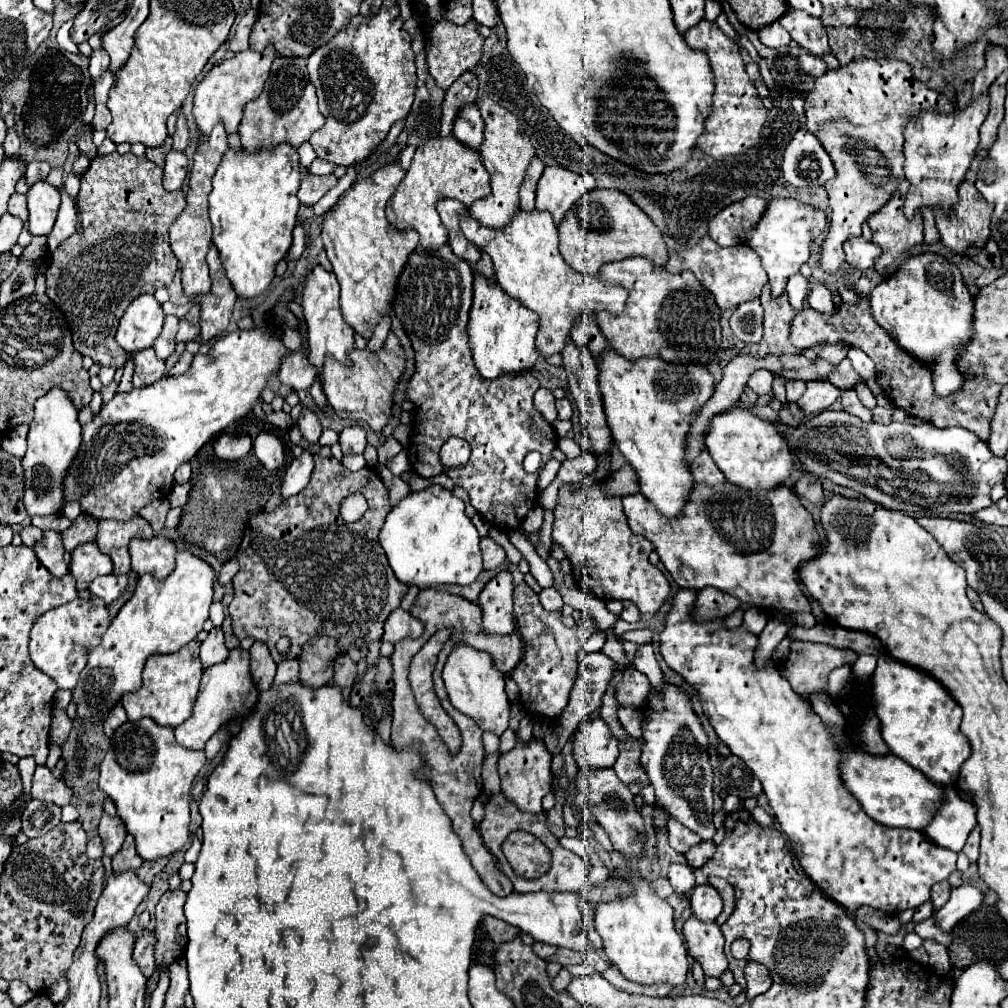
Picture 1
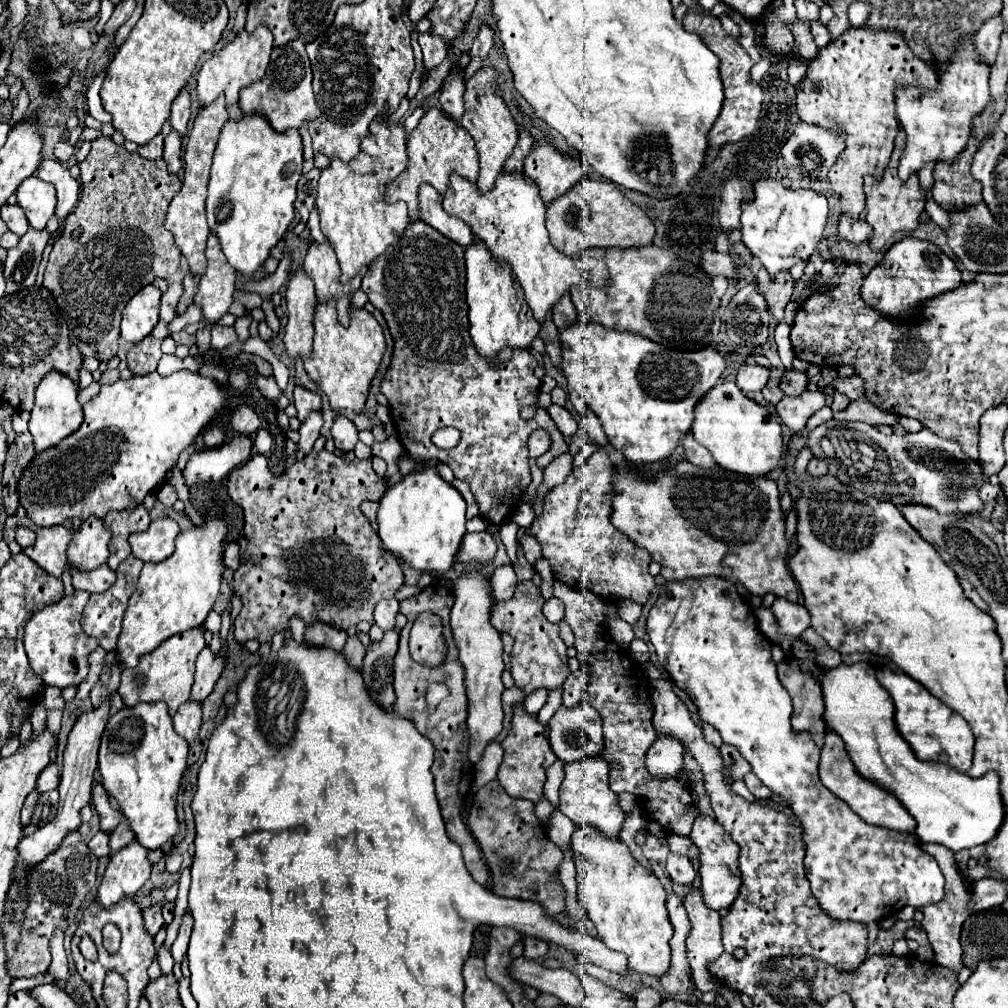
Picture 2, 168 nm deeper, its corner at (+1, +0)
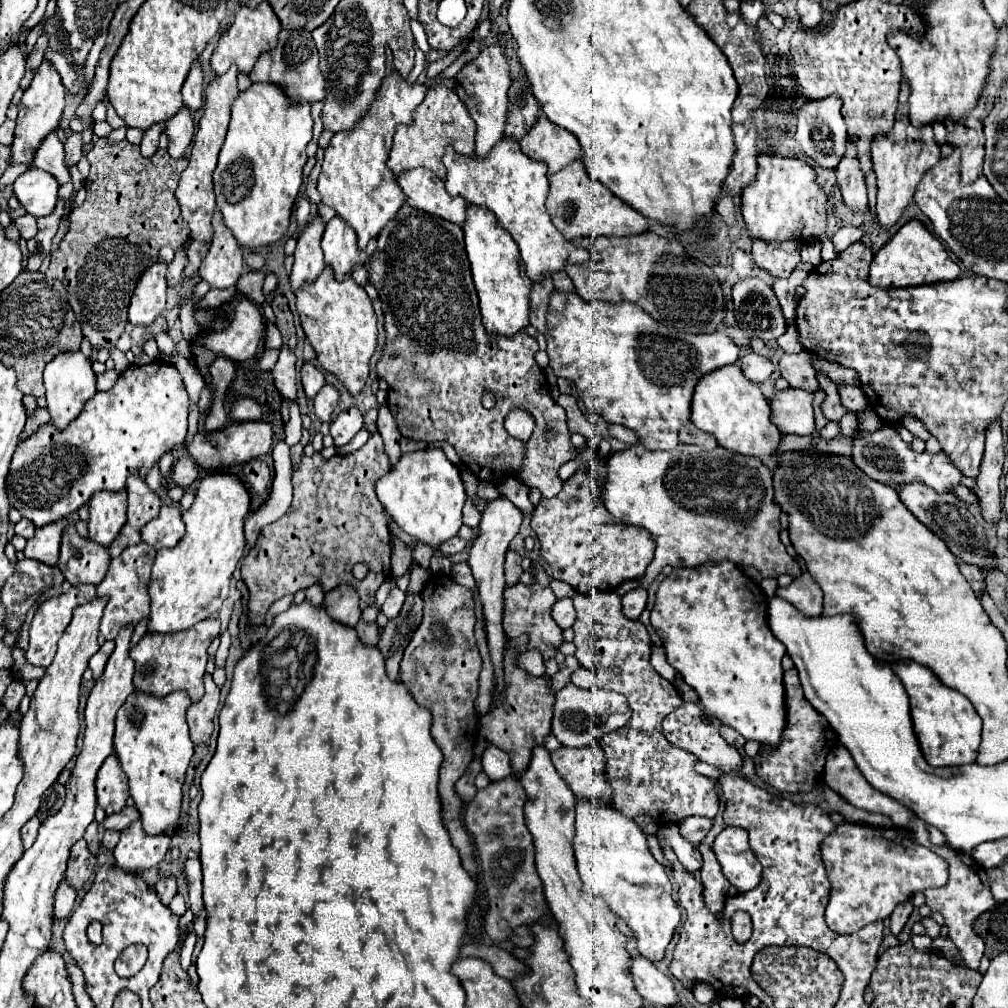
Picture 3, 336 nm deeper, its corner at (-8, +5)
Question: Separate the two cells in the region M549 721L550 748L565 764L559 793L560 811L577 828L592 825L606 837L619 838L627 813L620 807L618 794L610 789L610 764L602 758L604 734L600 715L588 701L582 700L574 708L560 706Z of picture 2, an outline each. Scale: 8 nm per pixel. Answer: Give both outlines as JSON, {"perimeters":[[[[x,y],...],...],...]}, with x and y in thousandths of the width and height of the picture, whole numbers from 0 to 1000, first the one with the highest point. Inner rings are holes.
{"perimeters":[[[[577,694],[569,702],[556,700],[543,719],[546,742],[560,758],[570,757],[578,752],[596,752],[599,746],[597,713],[591,703]]],[[[578,752],[561,758],[560,773],[556,779],[555,802],[568,817],[587,818],[604,831],[614,831],[622,807],[615,801],[613,788],[605,783],[605,758],[599,752]]]]}

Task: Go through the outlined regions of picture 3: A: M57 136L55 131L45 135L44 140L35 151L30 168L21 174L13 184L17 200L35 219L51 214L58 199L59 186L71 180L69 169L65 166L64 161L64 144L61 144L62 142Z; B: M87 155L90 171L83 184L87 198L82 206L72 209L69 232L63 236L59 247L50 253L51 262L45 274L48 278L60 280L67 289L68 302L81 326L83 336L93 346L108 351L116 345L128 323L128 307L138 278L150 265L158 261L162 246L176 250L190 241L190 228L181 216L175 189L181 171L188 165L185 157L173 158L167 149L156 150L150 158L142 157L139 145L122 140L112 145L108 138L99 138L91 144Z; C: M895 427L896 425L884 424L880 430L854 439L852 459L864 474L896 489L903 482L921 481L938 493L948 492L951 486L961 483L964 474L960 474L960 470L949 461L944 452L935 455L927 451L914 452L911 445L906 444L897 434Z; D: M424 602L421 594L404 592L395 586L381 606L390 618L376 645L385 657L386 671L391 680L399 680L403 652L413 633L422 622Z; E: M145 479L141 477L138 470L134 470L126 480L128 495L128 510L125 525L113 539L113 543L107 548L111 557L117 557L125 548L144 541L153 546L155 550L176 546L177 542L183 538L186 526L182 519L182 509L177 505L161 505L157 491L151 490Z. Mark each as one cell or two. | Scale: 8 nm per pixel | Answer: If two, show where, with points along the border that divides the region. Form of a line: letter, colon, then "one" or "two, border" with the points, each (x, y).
A: two, border (31, 165), (49, 172), (59, 185)
B: one
C: one
D: two, border (406, 592), (400, 610), (390, 618)
E: two, border (160, 504), (156, 516), (140, 530), (139, 533), (142, 540)

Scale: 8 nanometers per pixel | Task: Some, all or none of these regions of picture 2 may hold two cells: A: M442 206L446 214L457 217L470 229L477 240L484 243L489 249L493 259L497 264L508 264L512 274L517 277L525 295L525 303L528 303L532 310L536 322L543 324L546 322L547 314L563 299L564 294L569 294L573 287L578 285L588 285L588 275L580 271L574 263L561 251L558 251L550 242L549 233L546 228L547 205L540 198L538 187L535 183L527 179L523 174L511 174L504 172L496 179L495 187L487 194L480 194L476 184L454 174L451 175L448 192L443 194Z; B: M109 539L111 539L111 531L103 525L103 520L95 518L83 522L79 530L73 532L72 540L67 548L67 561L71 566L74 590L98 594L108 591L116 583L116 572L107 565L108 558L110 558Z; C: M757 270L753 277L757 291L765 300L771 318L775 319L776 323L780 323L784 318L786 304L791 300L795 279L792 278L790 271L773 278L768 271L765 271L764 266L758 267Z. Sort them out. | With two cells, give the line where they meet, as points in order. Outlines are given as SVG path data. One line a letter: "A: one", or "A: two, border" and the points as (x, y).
A: one
B: two, border (106, 565), (98, 566), (87, 573), (83, 573), (74, 567), (71, 568)
C: one

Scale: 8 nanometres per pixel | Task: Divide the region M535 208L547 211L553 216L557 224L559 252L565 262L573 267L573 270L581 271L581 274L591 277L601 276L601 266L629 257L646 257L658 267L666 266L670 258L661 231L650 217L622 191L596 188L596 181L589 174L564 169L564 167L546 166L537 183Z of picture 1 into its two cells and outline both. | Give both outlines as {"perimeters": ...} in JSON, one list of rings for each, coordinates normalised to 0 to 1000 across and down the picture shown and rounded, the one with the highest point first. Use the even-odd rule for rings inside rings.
{"perimeters":[[[[542,165],[531,189],[531,206],[543,209],[552,222],[557,222],[561,211],[583,189],[591,187],[584,173],[554,165]]],[[[590,187],[580,191],[576,198],[561,211],[557,222],[553,222],[553,230],[555,250],[561,260],[568,265],[568,268],[576,269],[576,272],[586,273],[586,275],[597,273],[596,264],[624,255],[641,255],[653,265],[661,264],[662,258],[665,256],[662,242],[650,221],[633,203],[626,199],[622,192],[613,188]]]]}

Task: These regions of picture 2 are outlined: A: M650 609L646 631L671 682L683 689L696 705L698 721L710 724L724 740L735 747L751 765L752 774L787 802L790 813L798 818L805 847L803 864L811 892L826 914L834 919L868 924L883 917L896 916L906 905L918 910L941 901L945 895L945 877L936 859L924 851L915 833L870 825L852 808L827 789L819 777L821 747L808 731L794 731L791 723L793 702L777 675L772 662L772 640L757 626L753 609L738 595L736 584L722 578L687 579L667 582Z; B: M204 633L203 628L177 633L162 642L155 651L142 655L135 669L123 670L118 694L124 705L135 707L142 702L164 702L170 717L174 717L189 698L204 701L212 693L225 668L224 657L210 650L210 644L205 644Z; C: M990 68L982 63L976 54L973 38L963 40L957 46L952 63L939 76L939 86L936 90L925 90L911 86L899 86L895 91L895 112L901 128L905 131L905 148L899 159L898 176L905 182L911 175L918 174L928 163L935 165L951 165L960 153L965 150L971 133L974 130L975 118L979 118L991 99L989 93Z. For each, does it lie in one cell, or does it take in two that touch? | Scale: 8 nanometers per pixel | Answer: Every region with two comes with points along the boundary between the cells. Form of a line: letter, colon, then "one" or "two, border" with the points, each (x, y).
A: one
B: two, border (205, 644), (194, 661), (195, 669), (190, 689), (191, 697)
C: one

